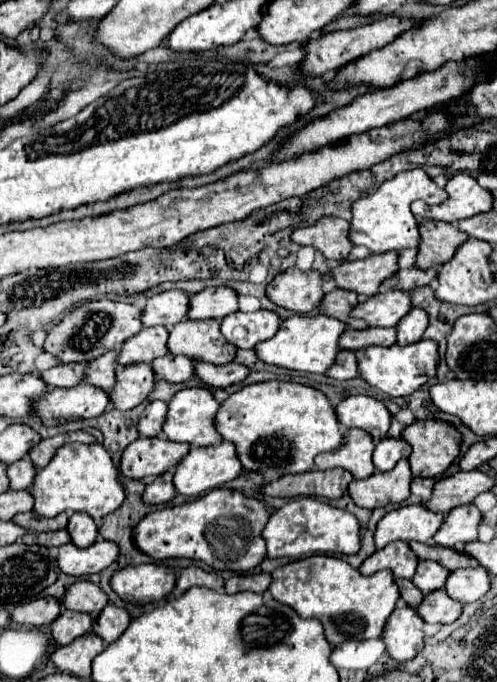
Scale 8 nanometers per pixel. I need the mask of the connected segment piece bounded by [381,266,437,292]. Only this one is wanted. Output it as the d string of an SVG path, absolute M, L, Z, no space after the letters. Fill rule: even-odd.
M417 266L413 268L405 268L405 270L399 270L397 276L389 278L383 282L381 290L415 290L417 286L425 286L429 284L433 278L437 278L437 270L435 268L429 268L429 270L421 270Z

